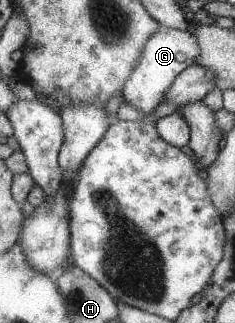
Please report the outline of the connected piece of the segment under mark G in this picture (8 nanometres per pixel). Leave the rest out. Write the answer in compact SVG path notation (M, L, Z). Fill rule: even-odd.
M160 25L157 31L144 43L136 64L123 86L125 102L149 116L162 103L163 94L174 79L198 58L199 46L195 36L187 30L176 30Z

